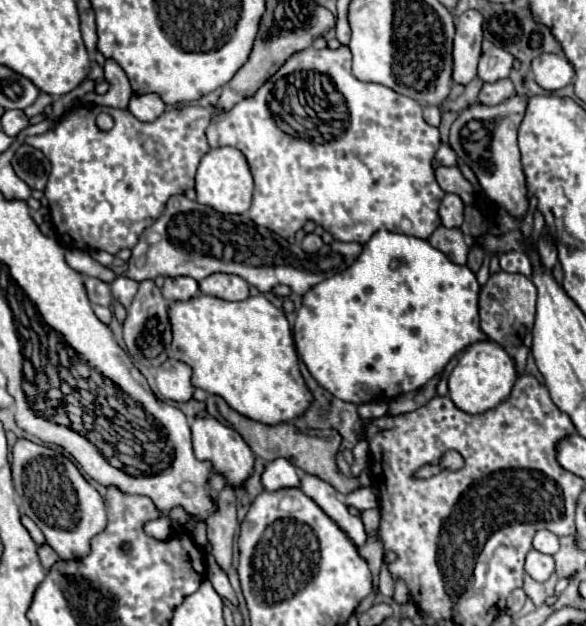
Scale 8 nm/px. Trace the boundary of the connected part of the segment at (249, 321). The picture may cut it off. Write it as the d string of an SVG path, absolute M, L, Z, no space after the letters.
M210 295L174 301L170 305L170 327L174 359L192 367L192 385L220 395L240 415L276 425L298 417L312 401L312 393L300 375L290 325L264 295L238 303Z

